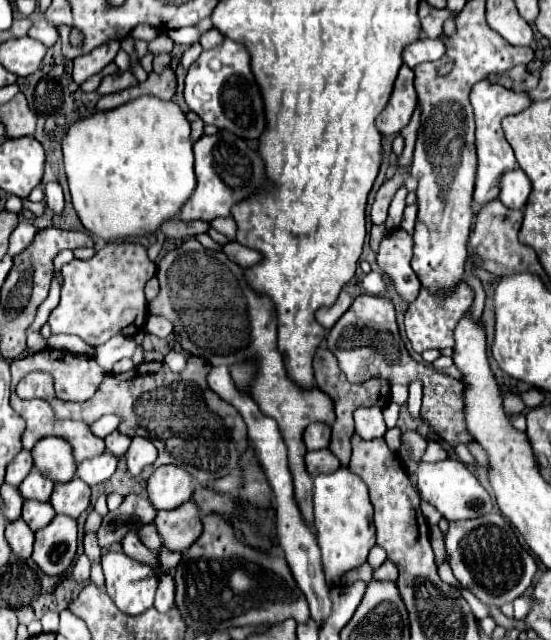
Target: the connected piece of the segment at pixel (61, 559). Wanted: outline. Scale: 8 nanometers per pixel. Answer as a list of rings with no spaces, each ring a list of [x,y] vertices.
[[[56,514],[54,520],[36,532],[32,560],[48,576],[64,574],[76,556],[76,520]]]

